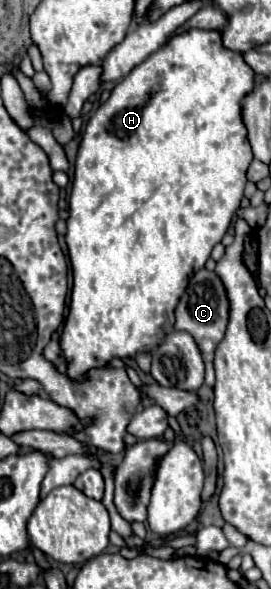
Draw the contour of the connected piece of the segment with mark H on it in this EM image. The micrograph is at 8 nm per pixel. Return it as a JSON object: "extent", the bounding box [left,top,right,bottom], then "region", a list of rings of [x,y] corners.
{"extent":[61,29,255,381],"region":[[[189,29],[185,33],[173,35],[163,47],[151,53],[141,65],[137,65],[127,77],[123,77],[111,91],[111,97],[99,105],[99,109],[91,115],[89,123],[81,133],[81,143],[75,161],[75,179],[69,199],[69,219],[67,219],[67,235],[65,241],[69,245],[69,259],[73,269],[73,289],[71,289],[71,305],[69,315],[63,325],[61,335],[61,351],[69,361],[67,375],[75,381],[81,381],[91,367],[105,367],[113,357],[125,359],[135,357],[141,349],[155,349],[167,331],[173,329],[173,311],[181,293],[189,283],[189,275],[205,267],[205,261],[211,255],[213,245],[217,245],[227,233],[229,225],[239,209],[244,197],[247,183],[247,167],[253,161],[253,153],[247,141],[247,129],[241,117],[241,99],[253,91],[255,73],[245,65],[243,53],[233,53],[221,45],[221,31],[213,29]]]}

